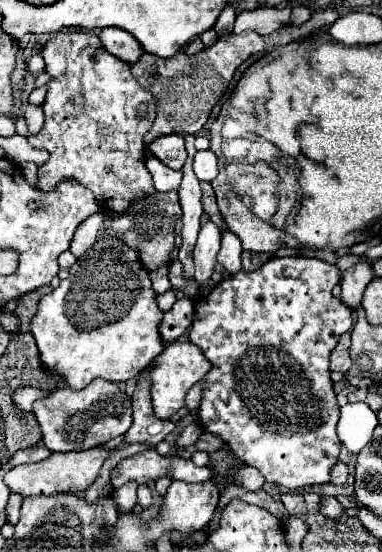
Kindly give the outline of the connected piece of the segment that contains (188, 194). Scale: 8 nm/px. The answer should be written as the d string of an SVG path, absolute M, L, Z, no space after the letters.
M184 135L186 141L186 151L188 151L188 159L182 167L184 179L180 183L178 195L180 195L180 205L182 205L182 247L180 247L180 263L184 267L184 277L192 279L194 277L194 263L192 263L192 251L194 251L194 243L198 239L198 231L202 225L202 193L200 193L200 181L192 171L192 161L194 161L194 135Z

